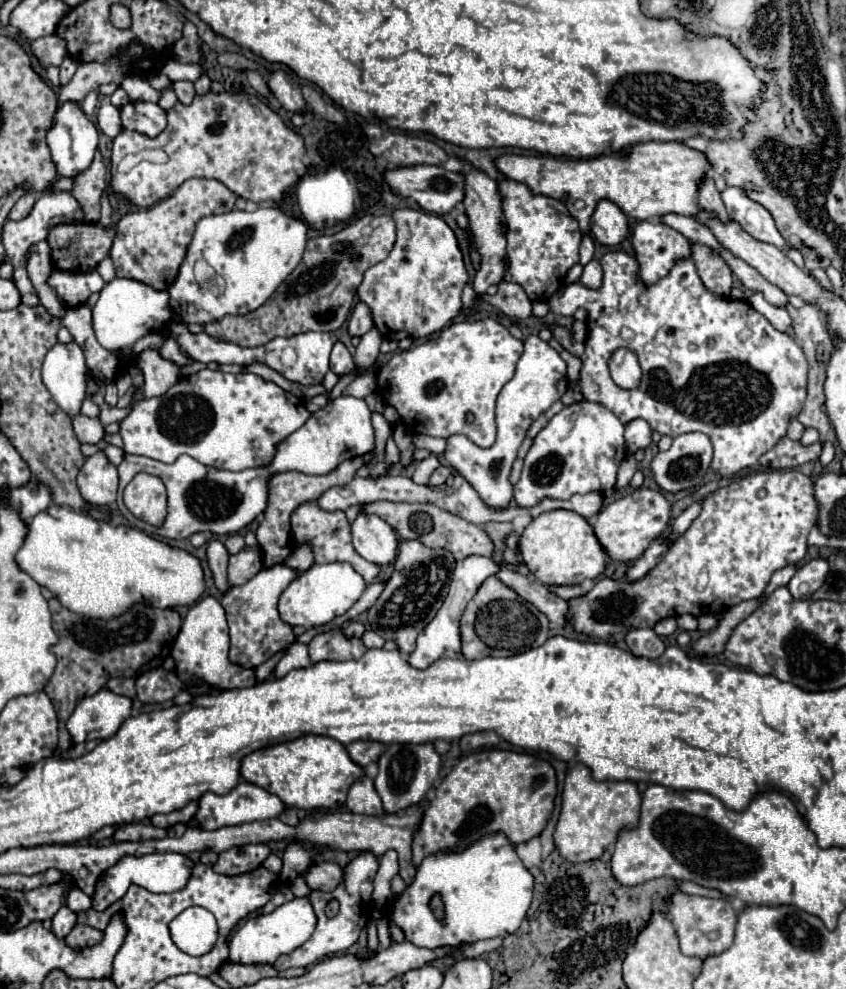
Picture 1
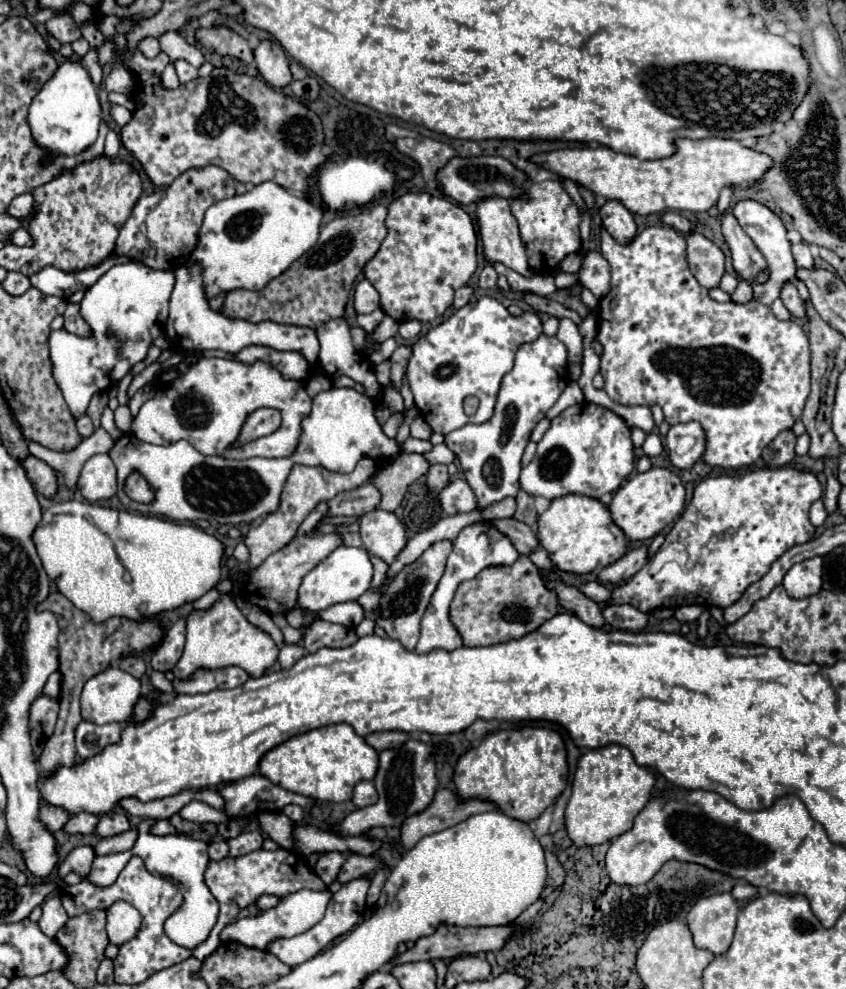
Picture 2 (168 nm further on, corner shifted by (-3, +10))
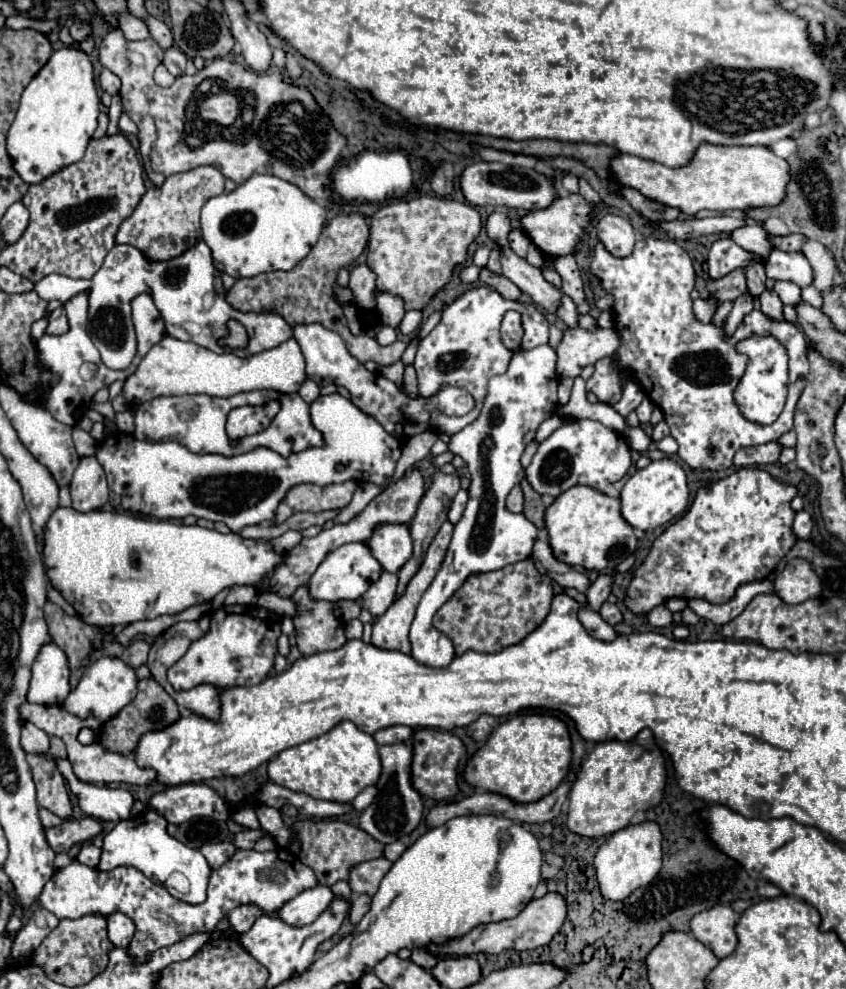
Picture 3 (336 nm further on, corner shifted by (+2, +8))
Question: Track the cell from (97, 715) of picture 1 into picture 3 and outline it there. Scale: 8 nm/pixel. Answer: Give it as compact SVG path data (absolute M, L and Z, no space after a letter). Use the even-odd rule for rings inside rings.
M101 657L85 669L79 685L75 687L75 691L69 693L63 707L81 719L95 717L95 719L107 721L107 719L113 719L127 703L131 703L131 699L135 699L135 695L137 695L135 671L117 657Z

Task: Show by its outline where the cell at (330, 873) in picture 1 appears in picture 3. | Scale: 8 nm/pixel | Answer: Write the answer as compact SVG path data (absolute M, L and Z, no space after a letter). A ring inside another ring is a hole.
M385 857L373 859L373 861L365 861L359 863L355 867L351 867L351 875L347 879L349 887L353 893L367 893L367 895L375 895L375 891L379 889L379 883L383 879L383 875L391 869L391 861Z

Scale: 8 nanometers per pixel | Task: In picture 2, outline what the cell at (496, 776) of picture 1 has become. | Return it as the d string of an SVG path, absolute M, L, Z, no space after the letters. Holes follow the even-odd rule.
M518 727L494 731L484 741L464 753L454 769L454 783L462 799L478 797L492 801L508 817L520 821L536 819L568 783L566 745L558 731L548 727Z

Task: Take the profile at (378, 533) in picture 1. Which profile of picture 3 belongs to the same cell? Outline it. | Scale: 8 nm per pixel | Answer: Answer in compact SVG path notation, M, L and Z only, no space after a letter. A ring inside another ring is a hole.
M385 523L375 527L371 539L367 541L367 547L381 563L381 567L391 573L397 573L403 567L413 549L407 525L401 523Z

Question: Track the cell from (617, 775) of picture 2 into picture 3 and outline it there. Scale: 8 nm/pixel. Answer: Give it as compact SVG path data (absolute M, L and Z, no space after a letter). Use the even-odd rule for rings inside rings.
M649 729L641 731L633 743L597 743L581 763L581 769L571 787L567 829L581 837L603 837L617 833L631 823L631 817L641 809L641 805L643 809L659 805L663 799L663 787L663 755L655 747Z

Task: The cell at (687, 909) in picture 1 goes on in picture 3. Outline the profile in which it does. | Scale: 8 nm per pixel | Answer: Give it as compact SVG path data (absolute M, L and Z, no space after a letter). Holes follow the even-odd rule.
M729 905L711 907L691 919L691 933L697 941L707 945L719 959L723 959L735 951L737 917L739 915Z

